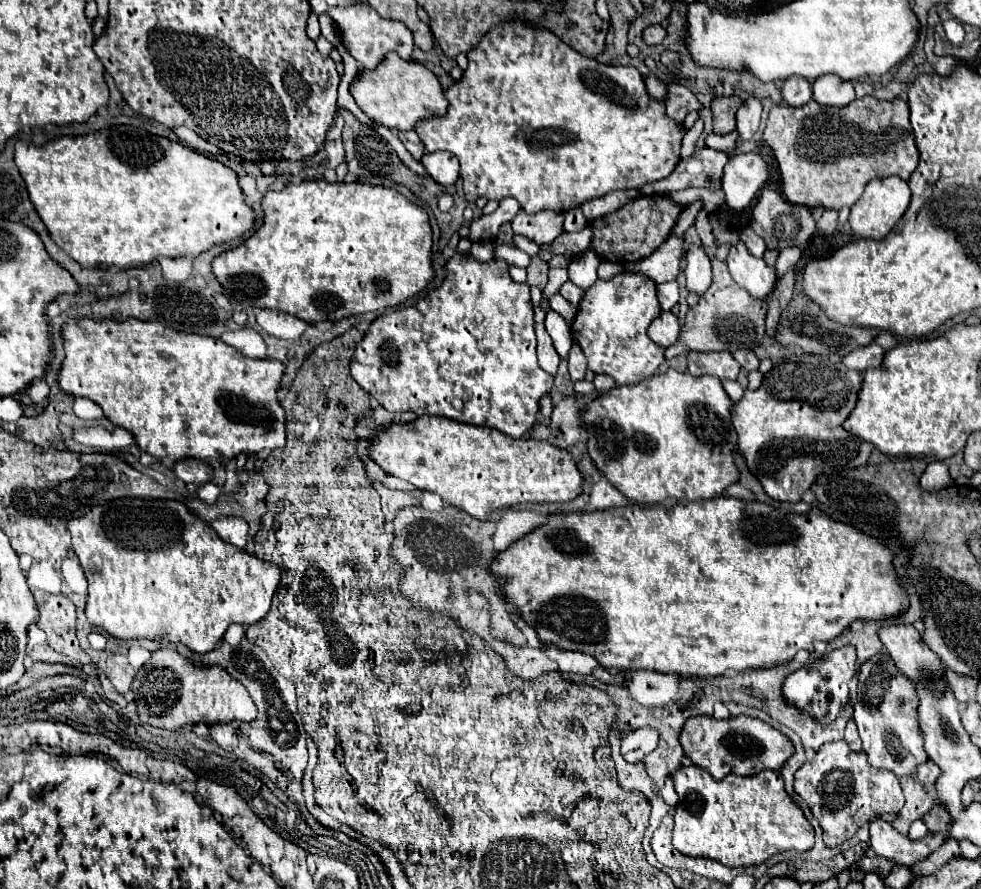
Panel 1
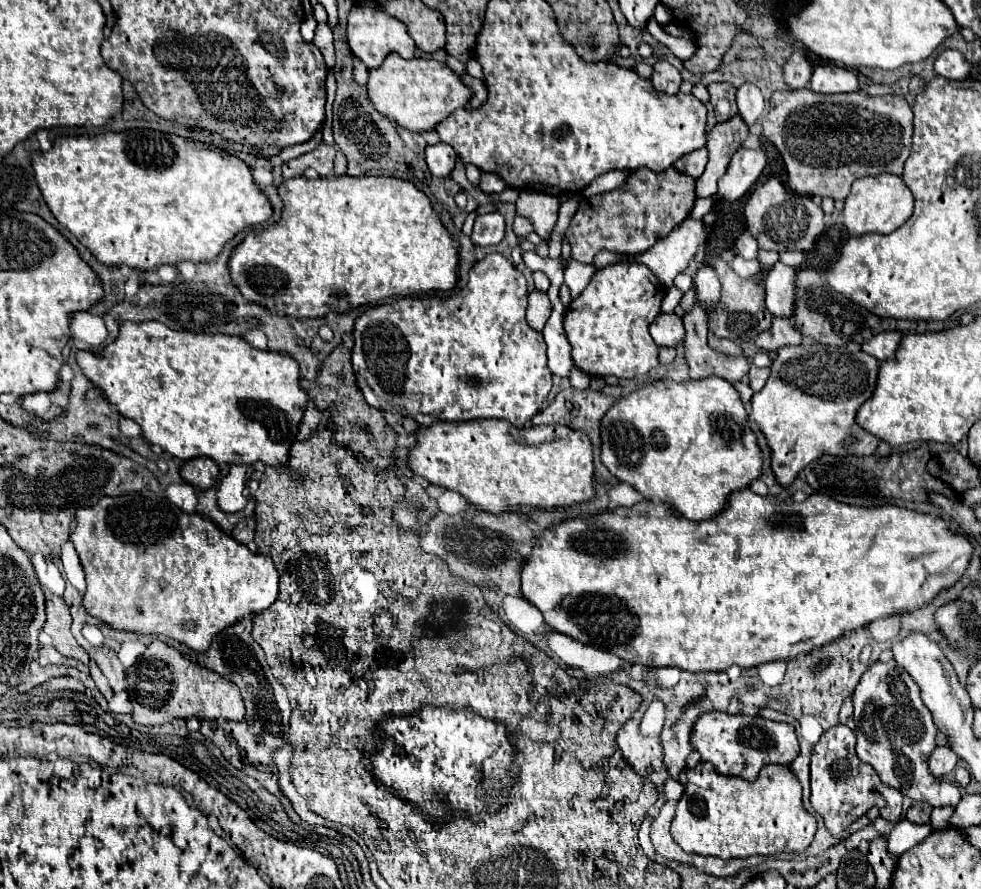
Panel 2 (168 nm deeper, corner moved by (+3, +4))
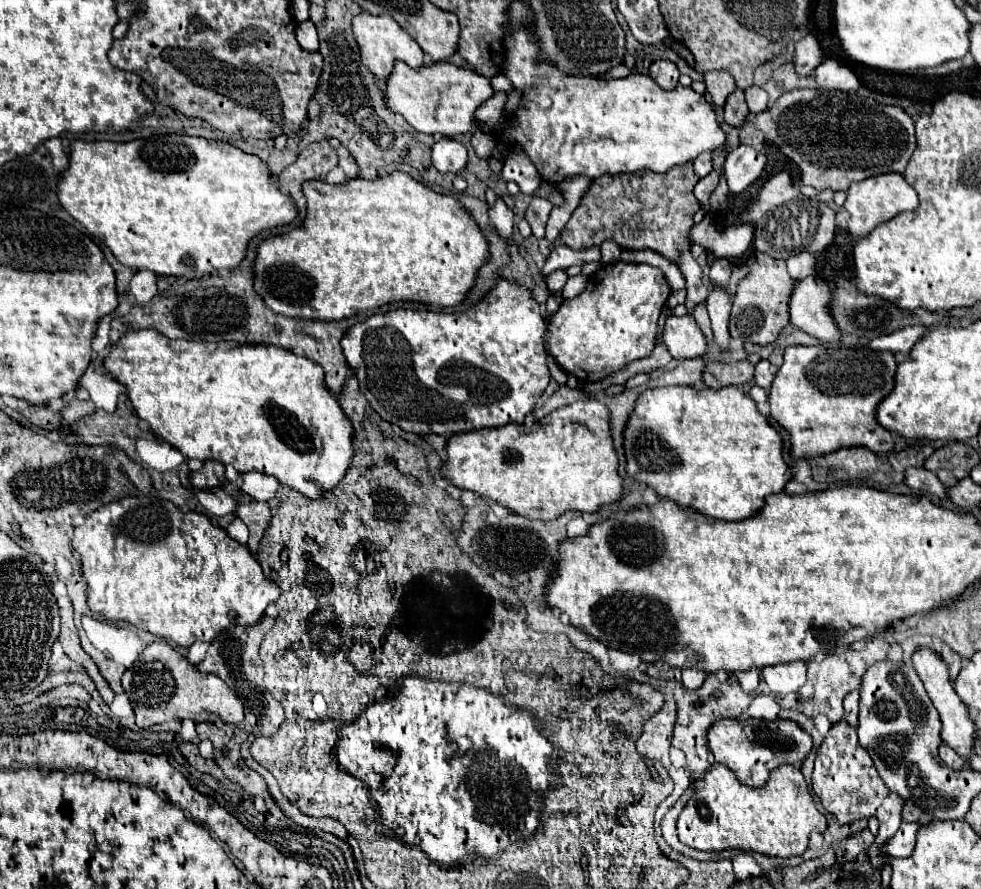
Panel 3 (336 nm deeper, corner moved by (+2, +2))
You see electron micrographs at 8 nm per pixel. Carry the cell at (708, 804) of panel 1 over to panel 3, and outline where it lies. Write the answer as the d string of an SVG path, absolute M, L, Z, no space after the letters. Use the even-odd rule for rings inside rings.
M714 763L704 775L704 787L696 791L696 799L690 799L678 817L678 837L692 849L740 849L770 857L802 855L808 849L808 835L824 829L826 817L812 803L802 771L794 765L778 767L764 787L754 789L740 785L722 763Z

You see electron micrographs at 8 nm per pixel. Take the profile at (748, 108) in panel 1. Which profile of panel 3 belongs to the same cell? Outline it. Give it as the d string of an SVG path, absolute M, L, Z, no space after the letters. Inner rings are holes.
M752 85L752 87L748 87L746 91L746 103L748 103L748 109L750 109L750 113L762 113L762 111L766 111L766 103L768 103L768 95L766 95L766 91L764 89L760 89L758 85Z

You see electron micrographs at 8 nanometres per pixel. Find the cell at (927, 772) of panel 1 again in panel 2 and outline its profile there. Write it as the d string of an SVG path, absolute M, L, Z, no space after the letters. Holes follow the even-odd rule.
M945 745L935 747L935 751L929 757L929 769L935 777L943 777L943 775L951 773L955 769L955 765L957 765L957 755Z

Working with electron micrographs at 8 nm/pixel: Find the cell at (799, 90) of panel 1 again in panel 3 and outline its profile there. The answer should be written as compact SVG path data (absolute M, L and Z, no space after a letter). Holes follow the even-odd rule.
M806 35L804 39L800 39L796 43L796 51L794 51L794 67L796 73L802 77L808 77L816 71L816 67L822 63L822 53L820 53L820 45L816 41L814 35Z

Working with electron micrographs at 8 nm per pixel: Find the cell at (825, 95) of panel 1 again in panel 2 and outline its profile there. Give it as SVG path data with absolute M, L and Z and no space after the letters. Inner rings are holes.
M817 65L811 77L811 89L817 93L849 93L857 91L857 75L845 67Z

